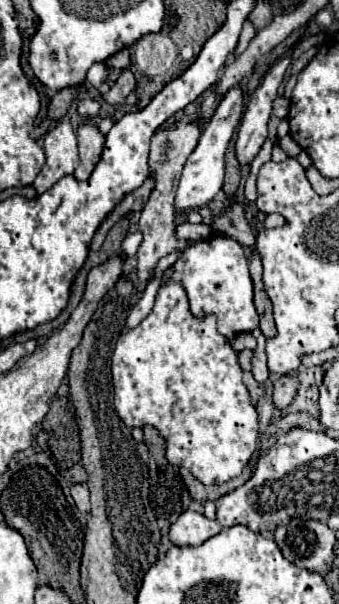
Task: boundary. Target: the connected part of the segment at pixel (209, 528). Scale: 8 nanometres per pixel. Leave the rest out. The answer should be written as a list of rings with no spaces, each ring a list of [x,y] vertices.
[[[186,510],[170,526],[170,540],[176,546],[200,546],[220,530],[222,526],[216,520],[210,520],[194,510]]]

